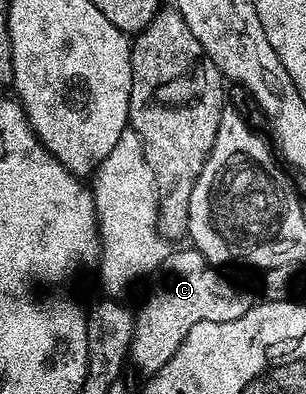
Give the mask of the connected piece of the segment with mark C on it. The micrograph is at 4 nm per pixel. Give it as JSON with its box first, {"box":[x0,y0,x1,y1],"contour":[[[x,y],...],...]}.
{"box":[128,246,256,374],"contour":[[[185,246],[179,250],[171,251],[162,267],[156,273],[158,281],[154,284],[154,289],[146,296],[146,301],[142,304],[142,309],[137,309],[134,317],[134,333],[130,342],[130,352],[128,355],[129,363],[135,364],[140,371],[145,374],[159,372],[176,354],[180,342],[196,326],[196,322],[232,322],[232,318],[240,318],[240,314],[248,314],[248,310],[253,308],[256,303],[256,297],[245,288],[238,280],[233,280],[230,276],[225,276],[221,267],[210,264],[192,246]]]}

